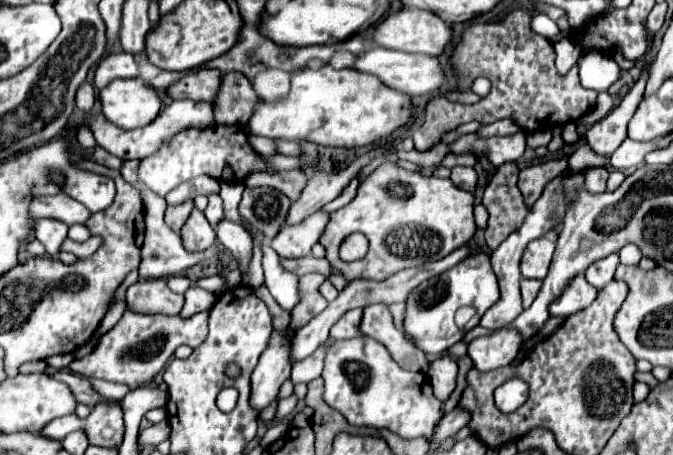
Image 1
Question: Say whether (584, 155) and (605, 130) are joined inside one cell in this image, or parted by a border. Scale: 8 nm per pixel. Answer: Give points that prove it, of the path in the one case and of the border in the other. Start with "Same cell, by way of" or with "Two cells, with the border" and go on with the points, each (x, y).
Two cells, with the border (583, 141), (589, 143), (595, 149), (595, 152), (598, 152), (598, 154), (611, 155)

